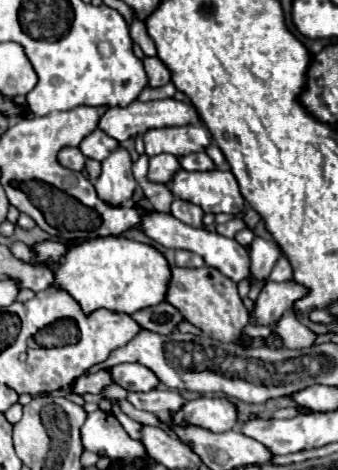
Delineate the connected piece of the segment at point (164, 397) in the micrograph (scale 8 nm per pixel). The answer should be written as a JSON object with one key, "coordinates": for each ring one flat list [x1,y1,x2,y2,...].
{"coordinates":[[152,389,148,393,128,393,128,401,142,411,150,411,158,417,164,417,166,411,178,411,184,407,186,399,170,389]]}

